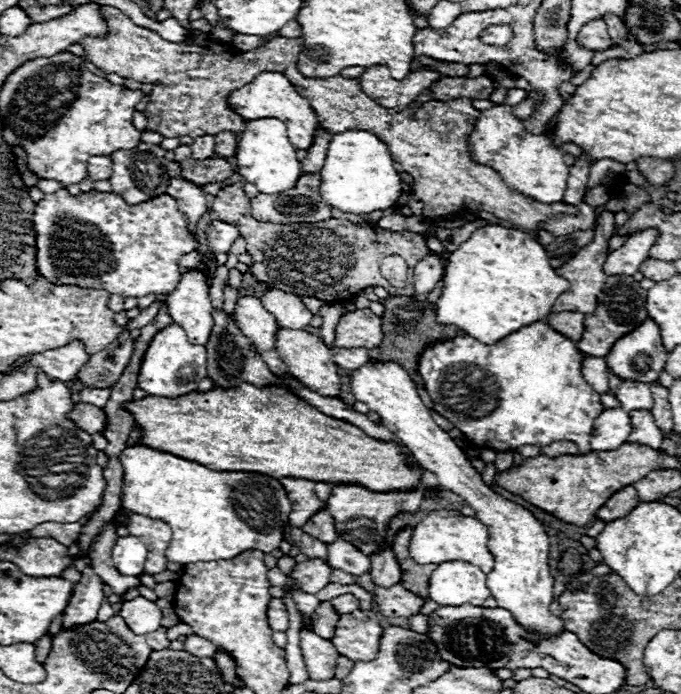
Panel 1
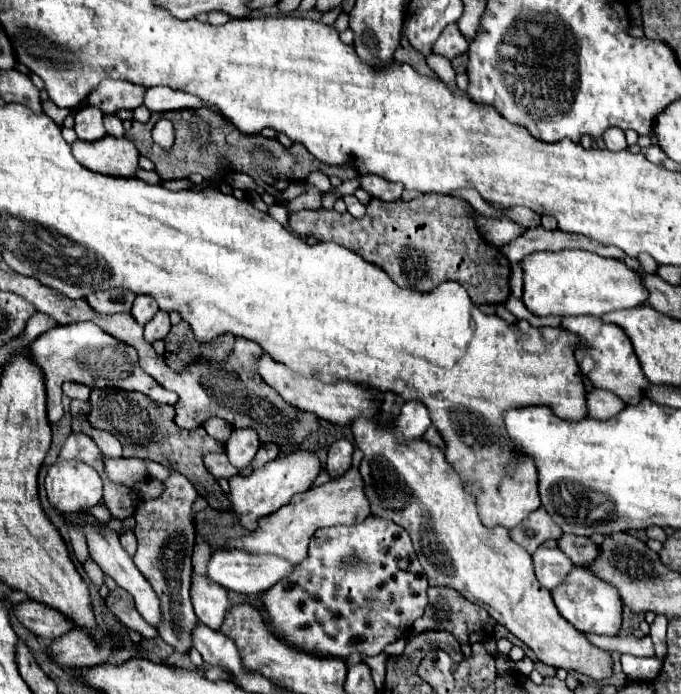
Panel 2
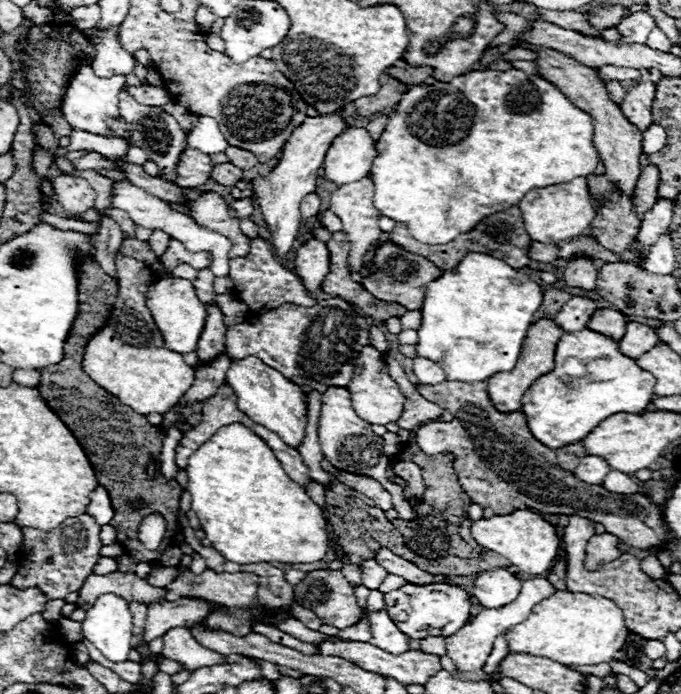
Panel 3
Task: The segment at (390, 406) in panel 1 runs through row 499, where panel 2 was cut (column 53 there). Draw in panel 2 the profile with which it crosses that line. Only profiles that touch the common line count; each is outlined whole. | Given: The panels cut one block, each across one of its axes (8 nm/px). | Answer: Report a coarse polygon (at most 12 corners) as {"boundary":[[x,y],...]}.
{"boundary":[[58,456],[46,492],[58,512],[102,500],[102,480],[86,462]]}

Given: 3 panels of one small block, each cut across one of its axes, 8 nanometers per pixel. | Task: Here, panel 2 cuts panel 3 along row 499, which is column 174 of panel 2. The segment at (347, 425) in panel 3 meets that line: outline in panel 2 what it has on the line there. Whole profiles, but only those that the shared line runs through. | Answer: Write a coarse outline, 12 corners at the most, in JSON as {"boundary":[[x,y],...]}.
{"boundary":[[92,322],[56,326],[30,344],[46,376],[48,420],[62,384],[122,388],[178,402],[134,346]]}

